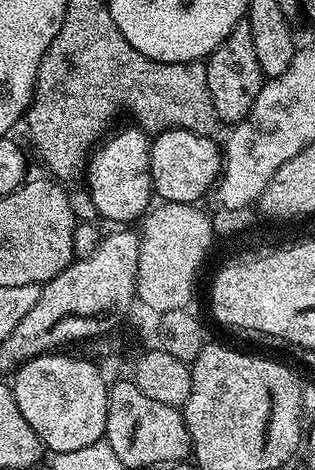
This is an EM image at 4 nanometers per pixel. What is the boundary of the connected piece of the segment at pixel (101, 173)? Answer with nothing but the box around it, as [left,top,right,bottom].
[86,126,154,226]

